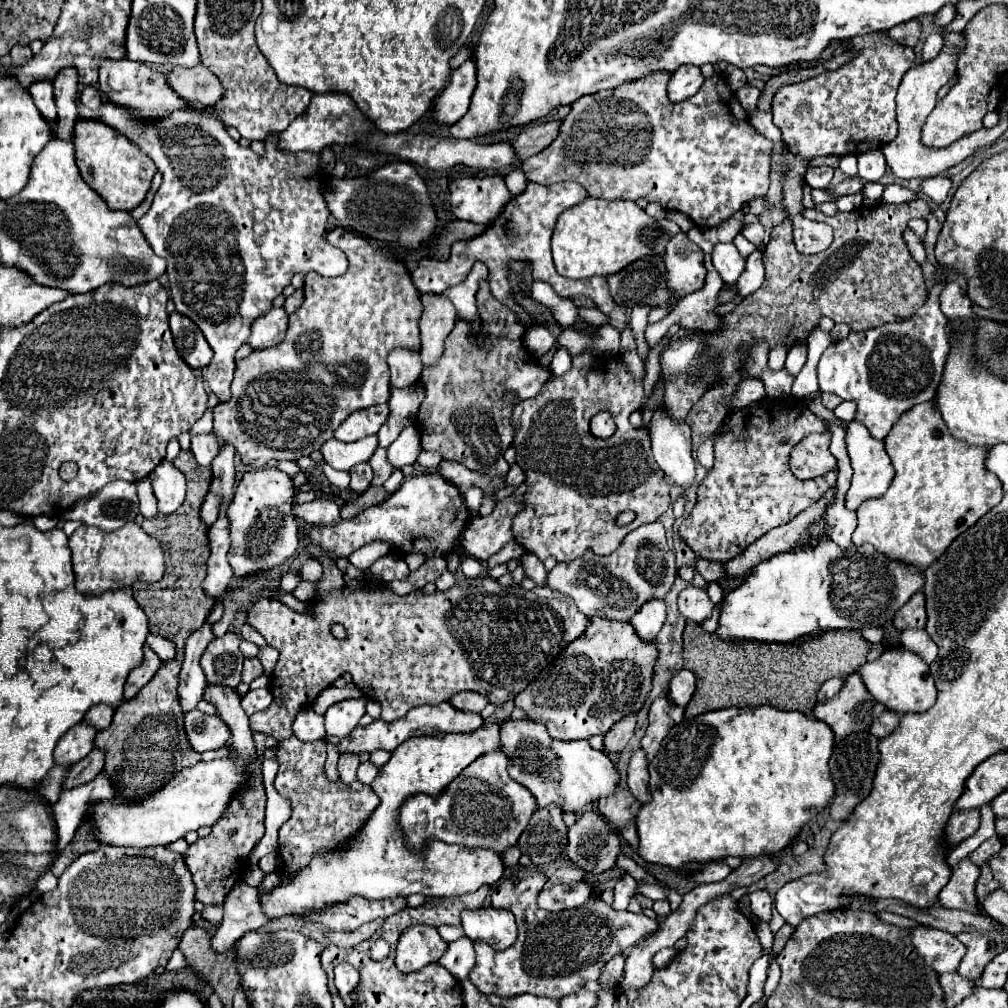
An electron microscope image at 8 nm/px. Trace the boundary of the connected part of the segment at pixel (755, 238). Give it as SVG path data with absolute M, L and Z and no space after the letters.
M759 222L751 223L746 225L741 233L752 244L761 244L763 242L763 234L765 234L765 228Z

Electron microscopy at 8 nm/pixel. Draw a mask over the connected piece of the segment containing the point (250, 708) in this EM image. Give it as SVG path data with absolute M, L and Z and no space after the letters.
M263 688L263 690L249 690L241 700L243 700L245 714L251 716L255 712L261 712L261 710L269 708L271 702L273 702L273 696L271 696L271 690Z

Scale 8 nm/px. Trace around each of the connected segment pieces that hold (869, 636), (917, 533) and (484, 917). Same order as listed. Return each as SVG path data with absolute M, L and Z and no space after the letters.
M869 627L867 630L863 630L861 632L863 634L863 638L867 640L867 642L871 642L871 644L882 644L884 645L883 642L883 629L879 627Z
M931 402L911 408L911 412L905 412L899 418L895 428L885 438L885 450L895 466L895 478L881 498L867 500L857 510L859 522L857 530L853 532L853 544L873 544L877 552L923 572L949 548L949 544L961 532L971 528L981 516L985 516L995 504L1001 502L1003 488L999 484L999 478L985 470L983 460L987 448L967 446L965 442L955 440Z
M479 908L461 914L465 936L471 940L483 940L495 950L509 948L517 938L515 916L499 908Z

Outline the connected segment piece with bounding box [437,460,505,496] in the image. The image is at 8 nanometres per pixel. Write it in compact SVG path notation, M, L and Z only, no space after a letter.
M445 462L437 468L437 472L451 484L455 484L461 492L465 492L469 486L479 486L487 492L487 496L491 496L497 488L505 486L505 478L487 478L483 474L471 472L469 468L465 468L463 464L457 462Z

